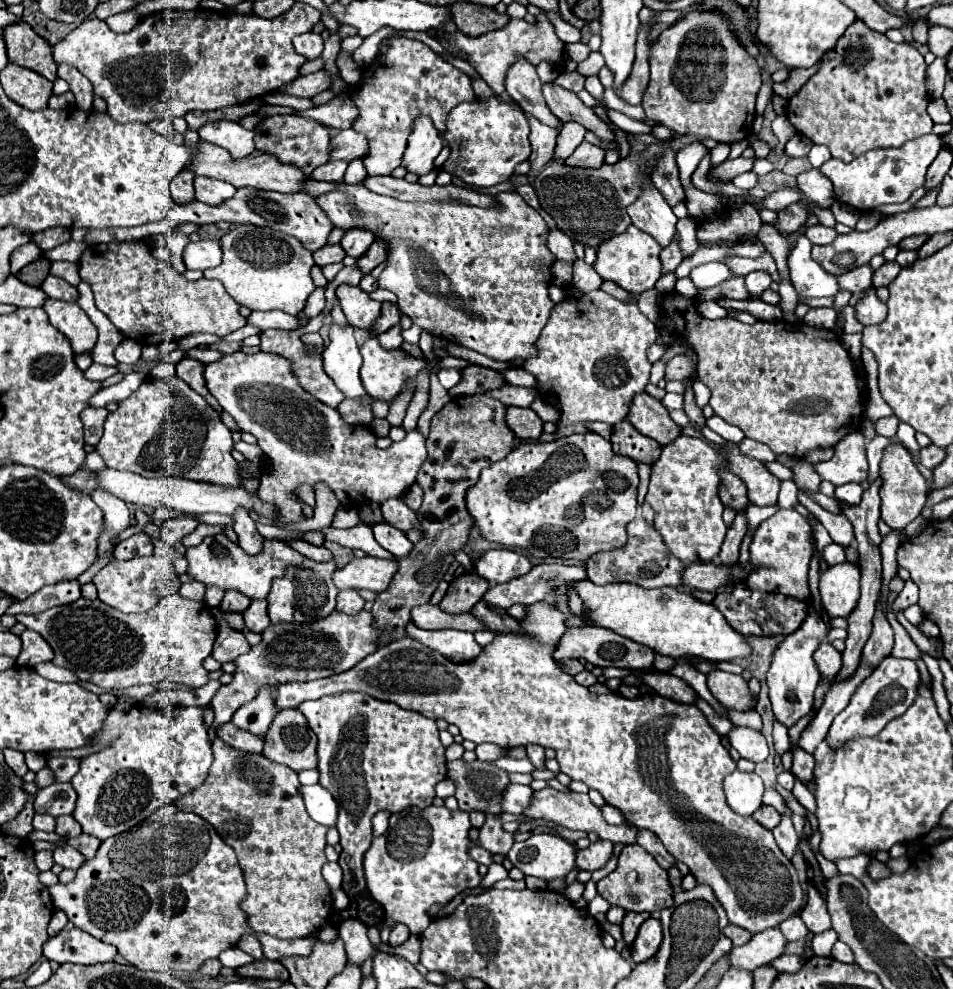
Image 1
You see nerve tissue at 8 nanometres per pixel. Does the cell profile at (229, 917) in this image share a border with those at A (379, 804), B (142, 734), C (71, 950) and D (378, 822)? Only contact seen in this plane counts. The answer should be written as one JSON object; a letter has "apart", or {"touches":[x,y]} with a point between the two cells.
{"A":"apart","B":{"touches":[139,823]},"C":{"touches":[95,937]},"D":"apart"}

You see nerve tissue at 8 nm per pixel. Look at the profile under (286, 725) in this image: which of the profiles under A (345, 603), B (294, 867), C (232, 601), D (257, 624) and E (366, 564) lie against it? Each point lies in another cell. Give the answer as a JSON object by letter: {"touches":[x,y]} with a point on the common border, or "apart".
{"A":"apart","B":{"touches":[279,763]},"C":"apart","D":"apart","E":"apart"}

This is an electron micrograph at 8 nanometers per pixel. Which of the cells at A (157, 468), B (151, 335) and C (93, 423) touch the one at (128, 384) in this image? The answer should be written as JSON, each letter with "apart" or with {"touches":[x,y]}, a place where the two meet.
{"A":{"touches":[132,393]},"B":"apart","C":{"touches":[97,407]}}

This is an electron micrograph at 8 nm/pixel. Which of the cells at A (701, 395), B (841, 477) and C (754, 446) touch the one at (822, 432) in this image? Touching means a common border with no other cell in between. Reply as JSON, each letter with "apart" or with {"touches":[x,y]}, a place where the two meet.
{"A":{"touches":[707,387]},"B":{"touches":[845,435]},"C":{"touches":[761,442]}}

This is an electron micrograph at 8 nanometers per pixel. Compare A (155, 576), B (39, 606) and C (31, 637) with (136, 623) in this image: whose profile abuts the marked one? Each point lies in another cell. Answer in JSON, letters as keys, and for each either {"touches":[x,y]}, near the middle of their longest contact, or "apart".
{"A":{"touches":[134,612]},"B":{"touches":[49,608]},"C":{"touches":[43,639]}}

